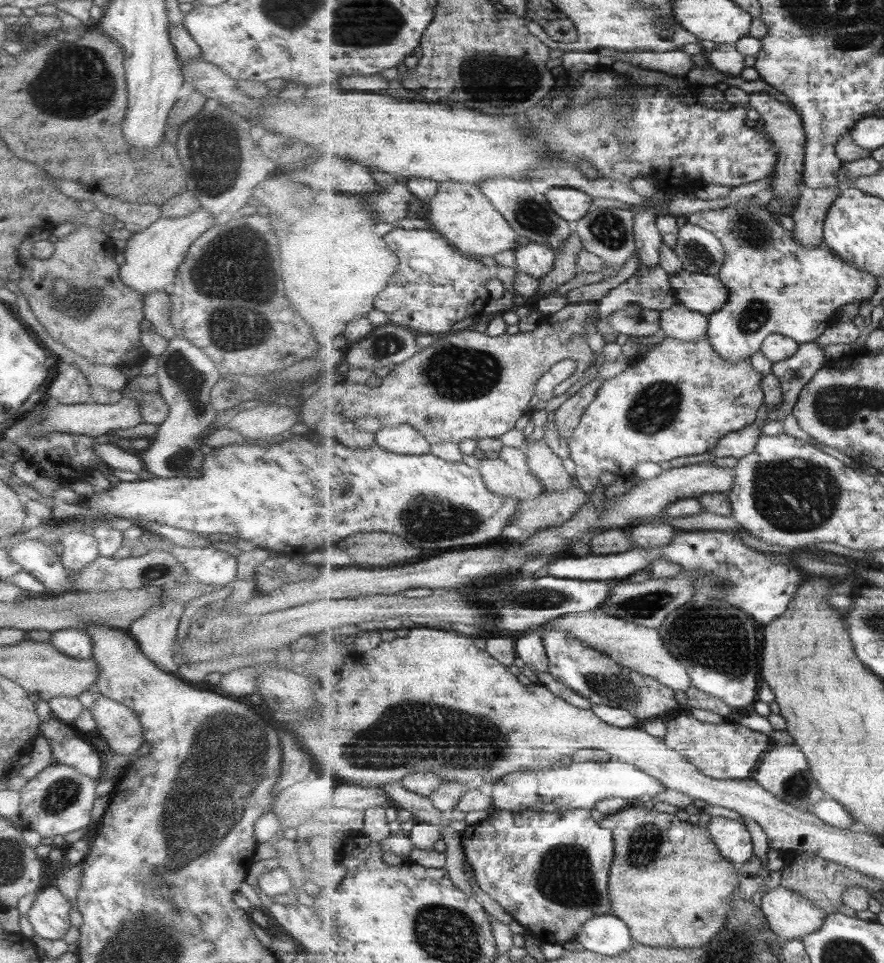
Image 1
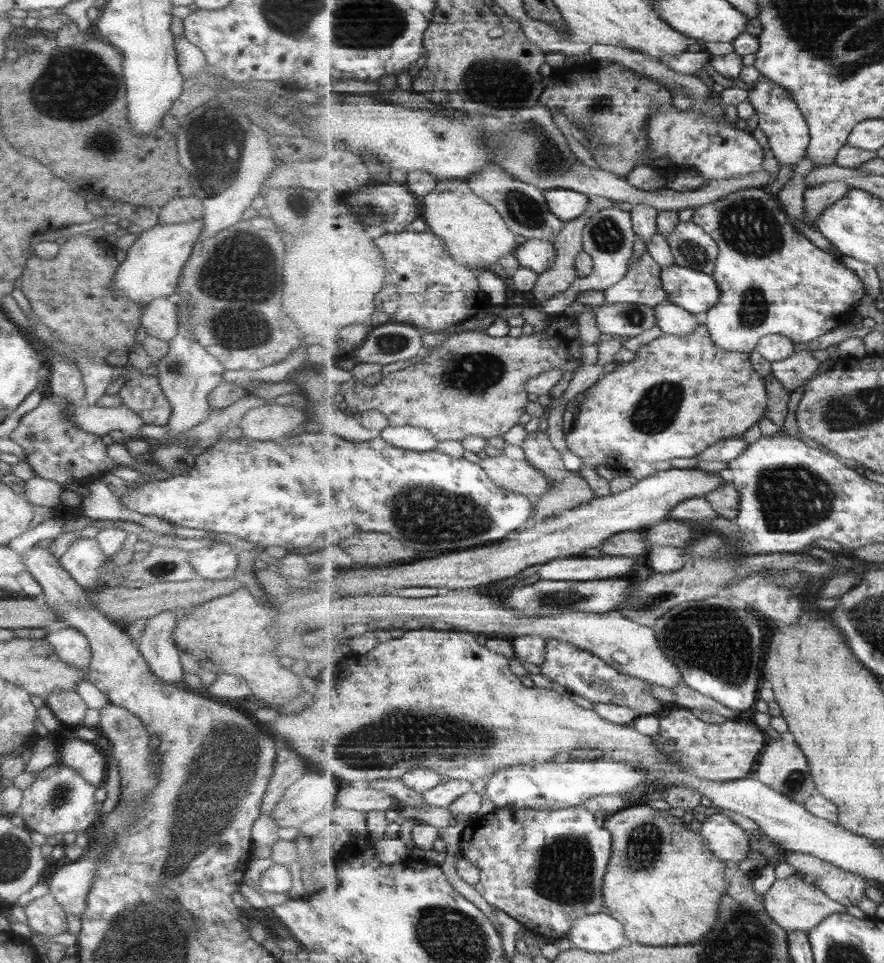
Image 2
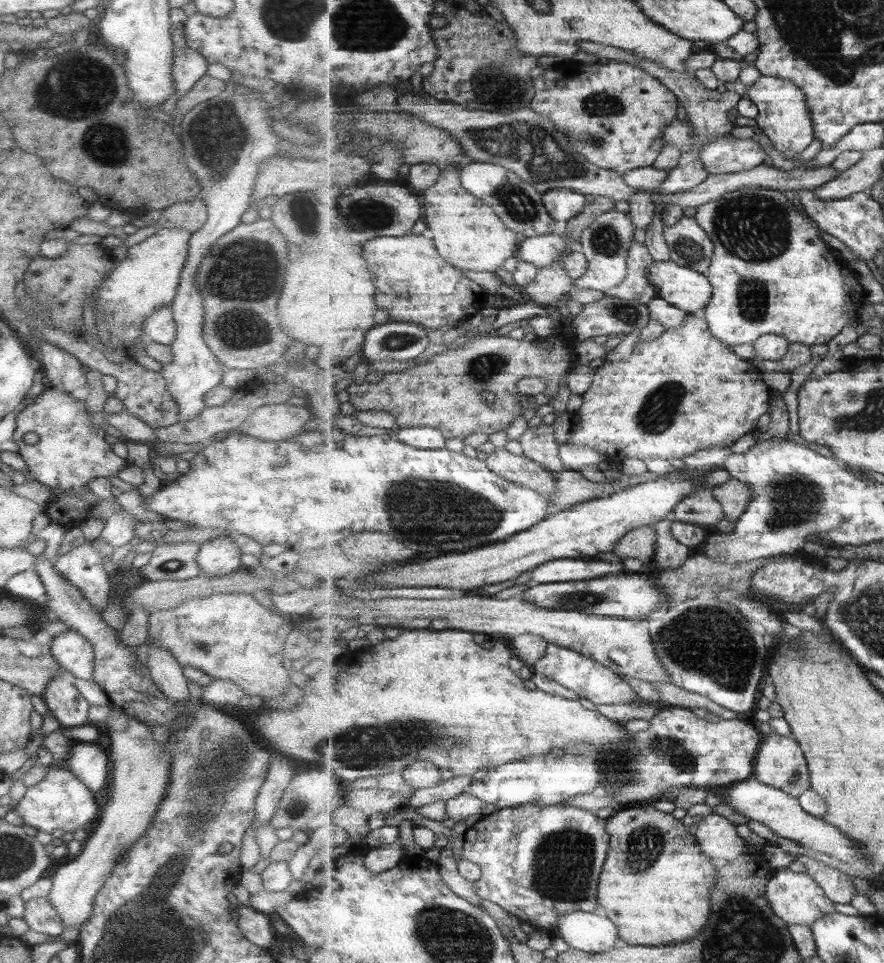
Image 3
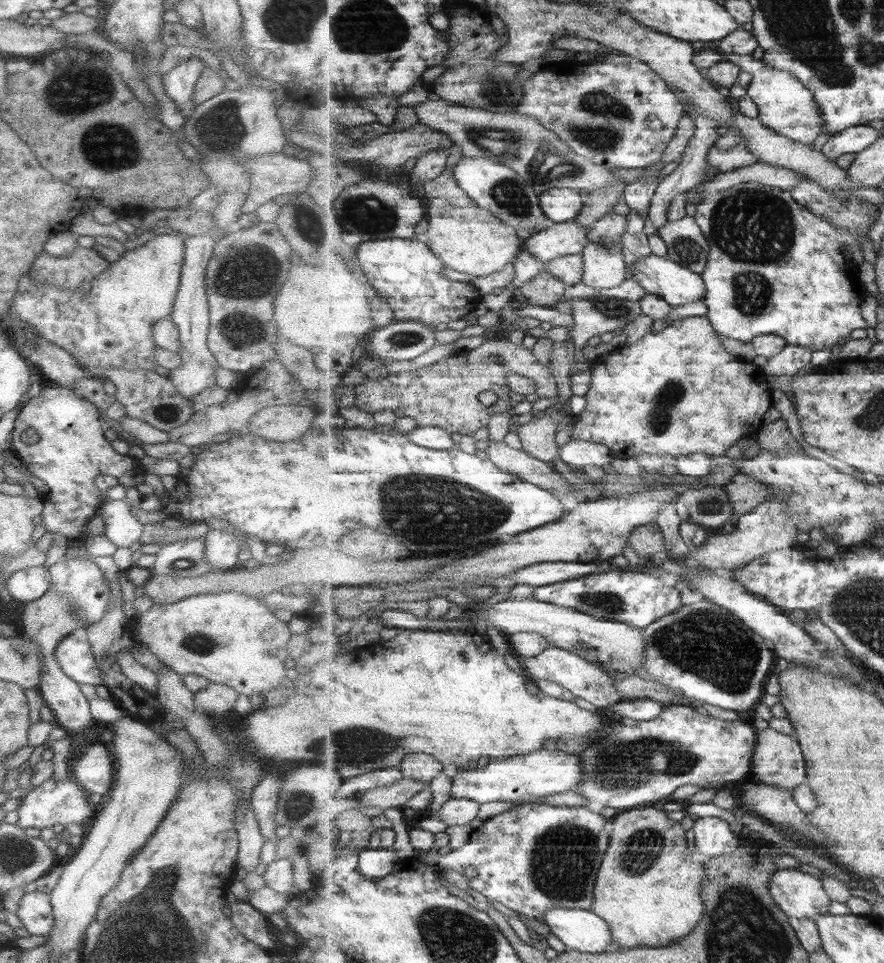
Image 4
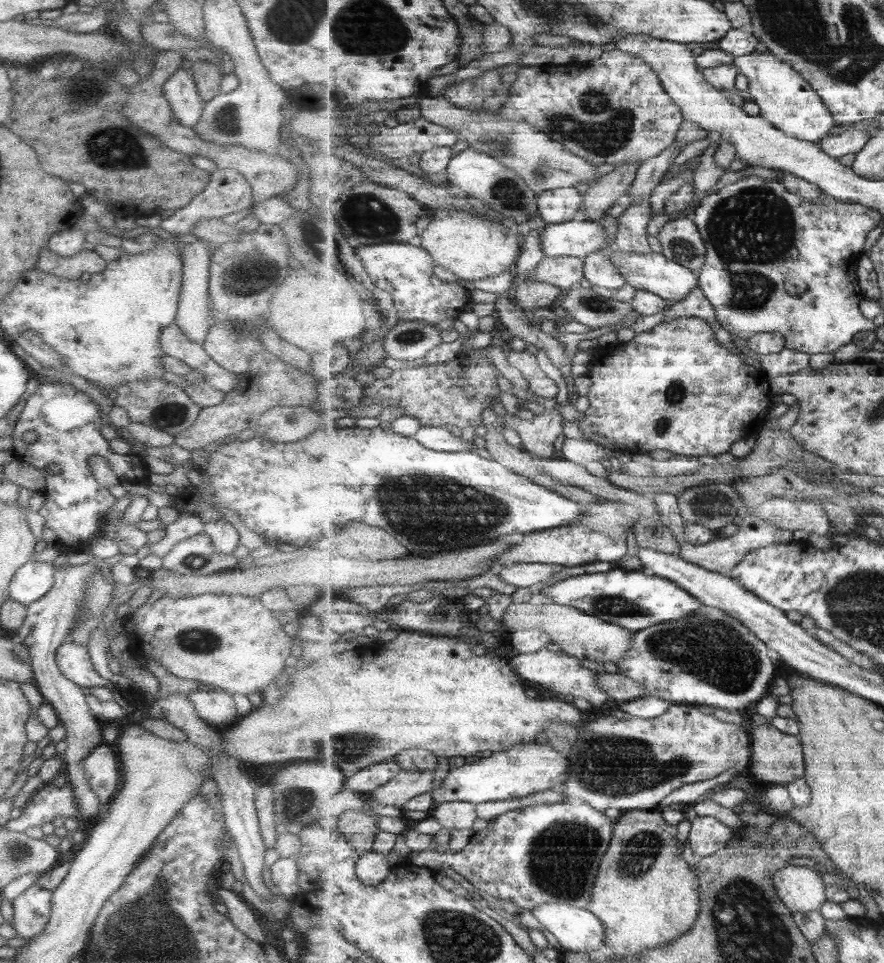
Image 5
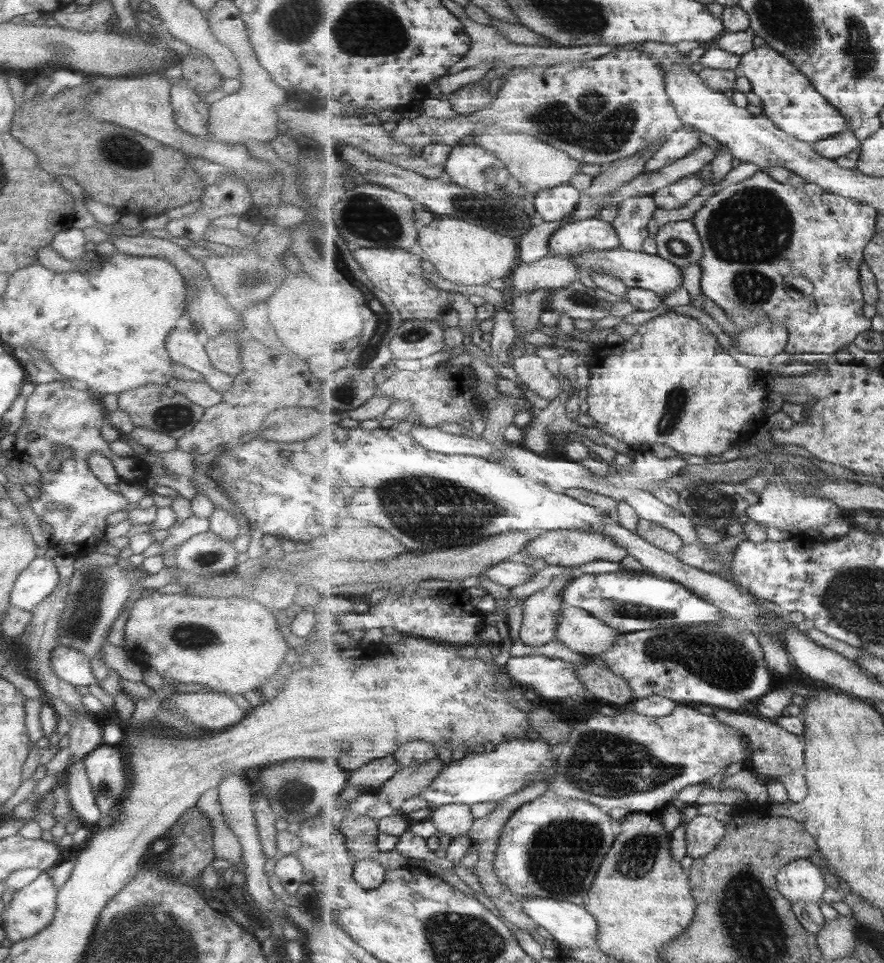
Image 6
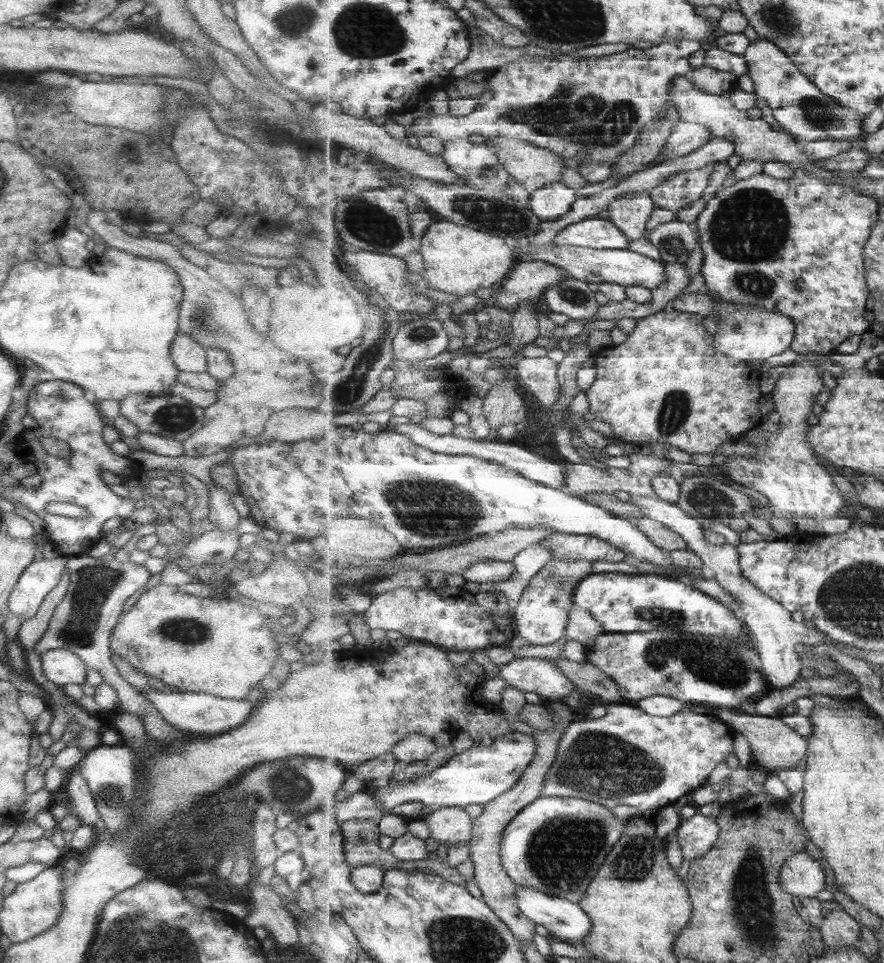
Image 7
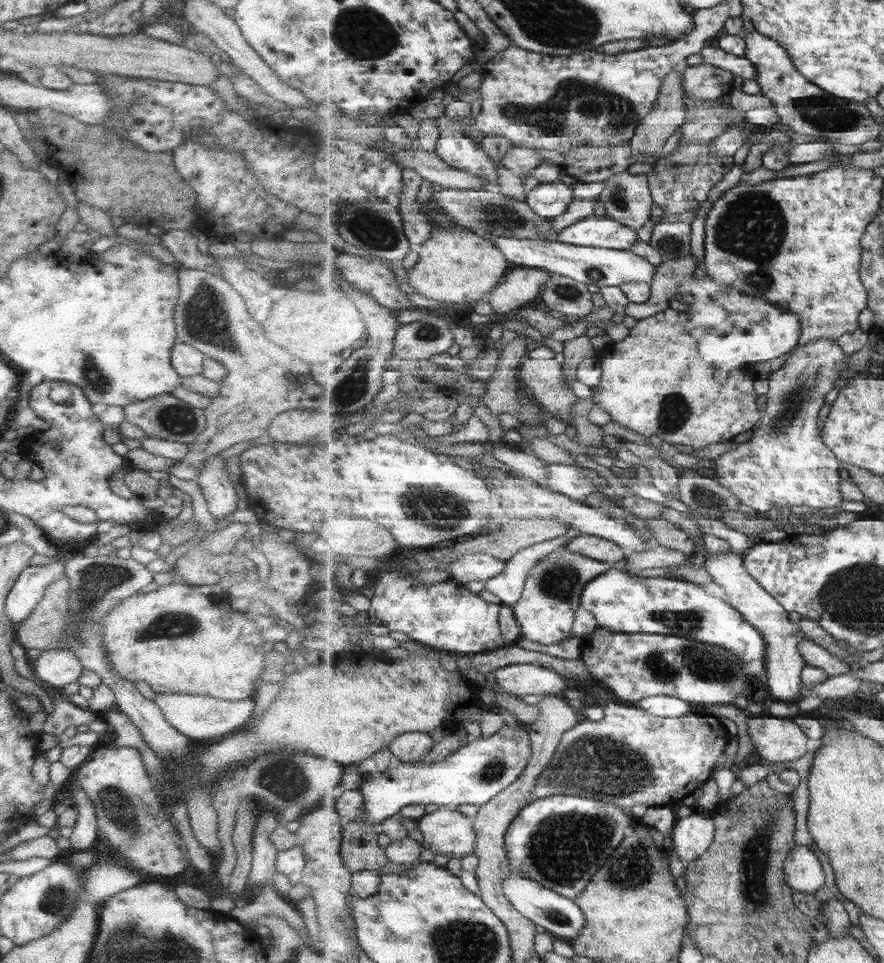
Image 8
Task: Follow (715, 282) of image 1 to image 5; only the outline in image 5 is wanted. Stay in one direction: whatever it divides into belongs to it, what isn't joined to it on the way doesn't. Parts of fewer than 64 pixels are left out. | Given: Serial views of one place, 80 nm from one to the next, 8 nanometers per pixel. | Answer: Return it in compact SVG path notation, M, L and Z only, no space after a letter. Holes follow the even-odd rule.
M617 250L617 252L611 255L611 262L625 276L628 284L635 286L637 290L661 296L665 301L684 301L695 288L699 288L700 281L697 273L694 273L692 269L679 264L675 260L669 260L663 253L635 254L623 253Z

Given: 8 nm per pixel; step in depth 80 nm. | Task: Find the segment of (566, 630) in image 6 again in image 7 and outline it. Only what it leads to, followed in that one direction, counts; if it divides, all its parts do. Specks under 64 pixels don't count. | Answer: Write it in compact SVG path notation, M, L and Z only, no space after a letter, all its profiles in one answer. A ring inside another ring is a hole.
M577 606L572 608L566 632L568 640L577 640L587 650L592 648L596 640L606 631L604 624L597 620L592 612Z

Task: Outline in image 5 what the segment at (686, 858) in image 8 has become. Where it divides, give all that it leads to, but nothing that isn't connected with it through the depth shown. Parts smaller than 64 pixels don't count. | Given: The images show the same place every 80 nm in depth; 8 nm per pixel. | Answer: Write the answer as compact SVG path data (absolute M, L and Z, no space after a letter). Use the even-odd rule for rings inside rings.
M701 816L693 819L687 838L692 854L690 864L695 865L703 857L723 851L727 845L731 845L734 832L735 828L723 824L715 817Z

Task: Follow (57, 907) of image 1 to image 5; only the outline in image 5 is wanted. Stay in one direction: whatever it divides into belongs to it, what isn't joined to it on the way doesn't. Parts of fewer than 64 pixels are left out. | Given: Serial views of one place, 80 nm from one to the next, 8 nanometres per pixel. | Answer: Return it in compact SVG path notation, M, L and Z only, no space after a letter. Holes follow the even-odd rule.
M33 882L10 901L13 919L9 924L17 932L16 937L30 939L44 929L49 918L51 895L52 891L40 888Z

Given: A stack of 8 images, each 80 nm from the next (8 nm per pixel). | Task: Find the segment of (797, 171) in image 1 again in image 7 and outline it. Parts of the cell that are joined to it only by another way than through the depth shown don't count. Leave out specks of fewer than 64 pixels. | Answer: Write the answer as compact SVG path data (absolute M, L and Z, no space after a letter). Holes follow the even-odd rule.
M758 37L753 41L749 48L745 51L744 59L748 64L748 75L752 77L755 83L754 92L766 101L766 104L772 109L774 118L778 121L782 130L789 132L795 139L800 142L809 141L851 141L865 140L867 134L863 138L858 139L861 136L861 122L865 116L861 116L860 112L847 108L843 104L839 104L833 97L827 96L817 85L804 73L801 69L792 61L792 57L788 55L784 49L779 48L776 44L773 44L771 40L765 40L762 37Z

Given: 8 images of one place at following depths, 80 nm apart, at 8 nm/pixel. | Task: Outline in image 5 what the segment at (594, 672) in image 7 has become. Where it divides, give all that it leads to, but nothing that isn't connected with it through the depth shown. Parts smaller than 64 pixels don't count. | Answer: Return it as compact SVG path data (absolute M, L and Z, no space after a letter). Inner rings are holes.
M621 672L597 673L596 679L600 682L603 692L607 692L611 701L627 703L645 697L647 687L641 682L625 676Z

